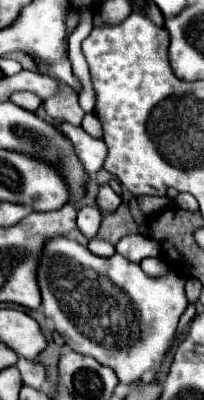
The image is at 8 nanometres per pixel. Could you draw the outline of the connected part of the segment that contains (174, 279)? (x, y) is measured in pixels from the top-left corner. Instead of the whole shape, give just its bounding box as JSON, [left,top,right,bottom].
[38,237,188,383]

